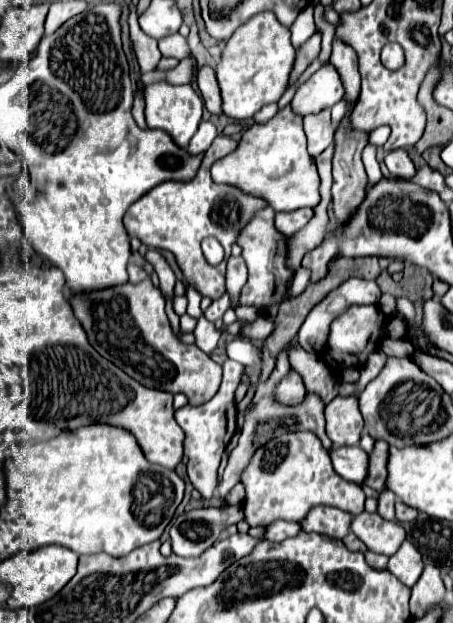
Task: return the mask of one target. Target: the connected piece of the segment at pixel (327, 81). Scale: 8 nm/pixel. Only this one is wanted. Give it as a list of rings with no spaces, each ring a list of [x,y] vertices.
[[[328,62],[320,70],[316,70],[296,92],[292,100],[292,108],[296,114],[316,114],[326,106],[334,106],[344,96],[344,86],[338,70]]]

